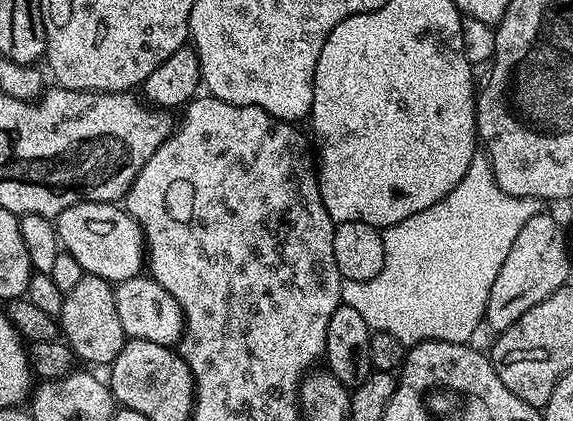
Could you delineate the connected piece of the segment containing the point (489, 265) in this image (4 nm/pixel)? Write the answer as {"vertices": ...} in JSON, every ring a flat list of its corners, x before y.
{"vertices":[[477,150,473,154,471,165,465,174,465,178,461,182,457,182,457,186,453,186,453,190,449,194,445,194,445,198,441,198,441,202,433,202,433,206,429,206,429,210,421,210,401,222,388,224,382,229,383,245,385,246,385,266,381,266,381,274,377,274,377,278,369,278,365,282,344,280,342,303,353,306,353,310,357,310,357,314,361,314,361,318,365,318,365,322,372,330,393,334,393,338,401,338,404,344,408,346,414,346,421,340,444,340,454,344,468,343,472,339,470,336,478,330,479,324,481,328,484,323,487,314,487,303,489,302,489,290,493,290,493,282,501,270,501,262,505,262,509,250,513,250,513,242,517,242,517,234,521,234,521,228,531,218,540,215,540,212,540,201,528,196,505,194,505,190,501,190,501,186,497,186,495,175,491,169,491,159,487,157,486,152]]}

